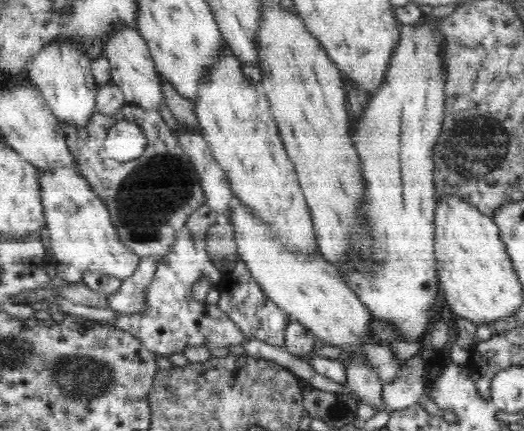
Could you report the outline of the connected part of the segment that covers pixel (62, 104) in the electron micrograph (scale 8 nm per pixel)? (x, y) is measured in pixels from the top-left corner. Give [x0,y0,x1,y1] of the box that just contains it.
[26,38,98,130]

